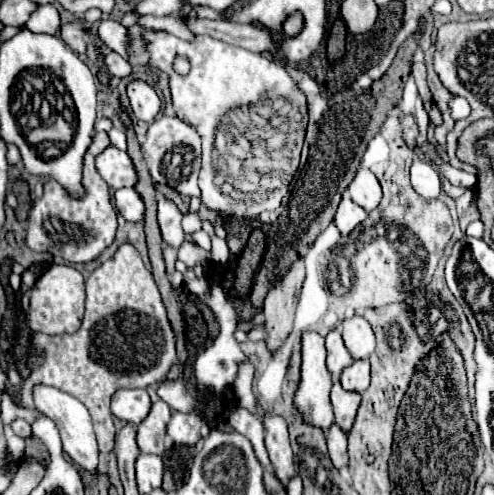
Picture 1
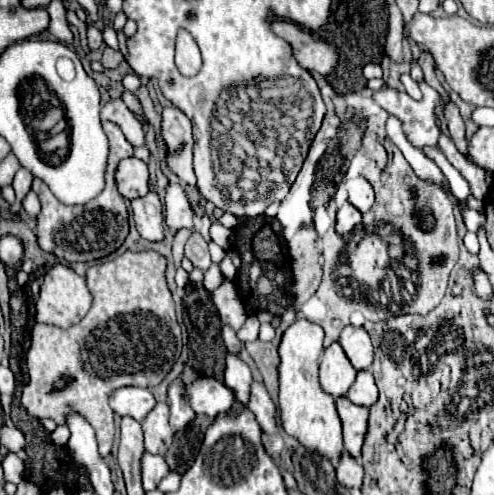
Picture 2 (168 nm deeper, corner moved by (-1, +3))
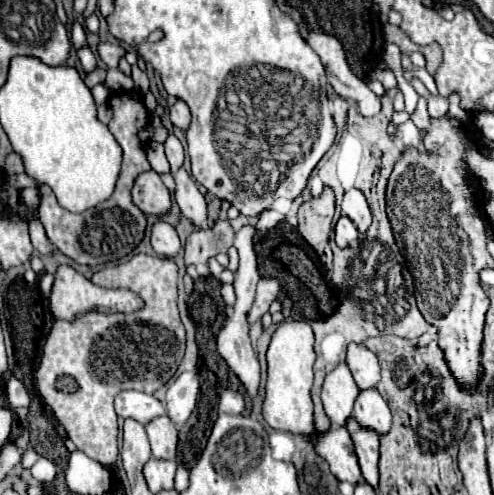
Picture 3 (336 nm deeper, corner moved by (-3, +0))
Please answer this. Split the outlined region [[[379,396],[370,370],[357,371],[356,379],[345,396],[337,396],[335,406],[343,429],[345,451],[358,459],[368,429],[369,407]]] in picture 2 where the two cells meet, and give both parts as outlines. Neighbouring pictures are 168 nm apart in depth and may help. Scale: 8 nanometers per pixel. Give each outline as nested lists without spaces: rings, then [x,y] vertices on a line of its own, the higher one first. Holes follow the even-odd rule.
[[[370,370],[357,371],[356,379],[345,394],[350,403],[369,408],[379,396],[378,387]]]
[[[337,396],[335,406],[343,429],[345,451],[358,459],[368,429],[369,408],[350,403],[345,396]]]

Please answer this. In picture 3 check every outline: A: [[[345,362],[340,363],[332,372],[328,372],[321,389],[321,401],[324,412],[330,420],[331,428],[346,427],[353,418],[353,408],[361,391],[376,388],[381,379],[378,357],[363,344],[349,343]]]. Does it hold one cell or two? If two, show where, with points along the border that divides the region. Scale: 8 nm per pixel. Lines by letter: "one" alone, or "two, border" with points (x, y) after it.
A: two, border (345, 361), (351, 372), (351, 377), (360, 389)

